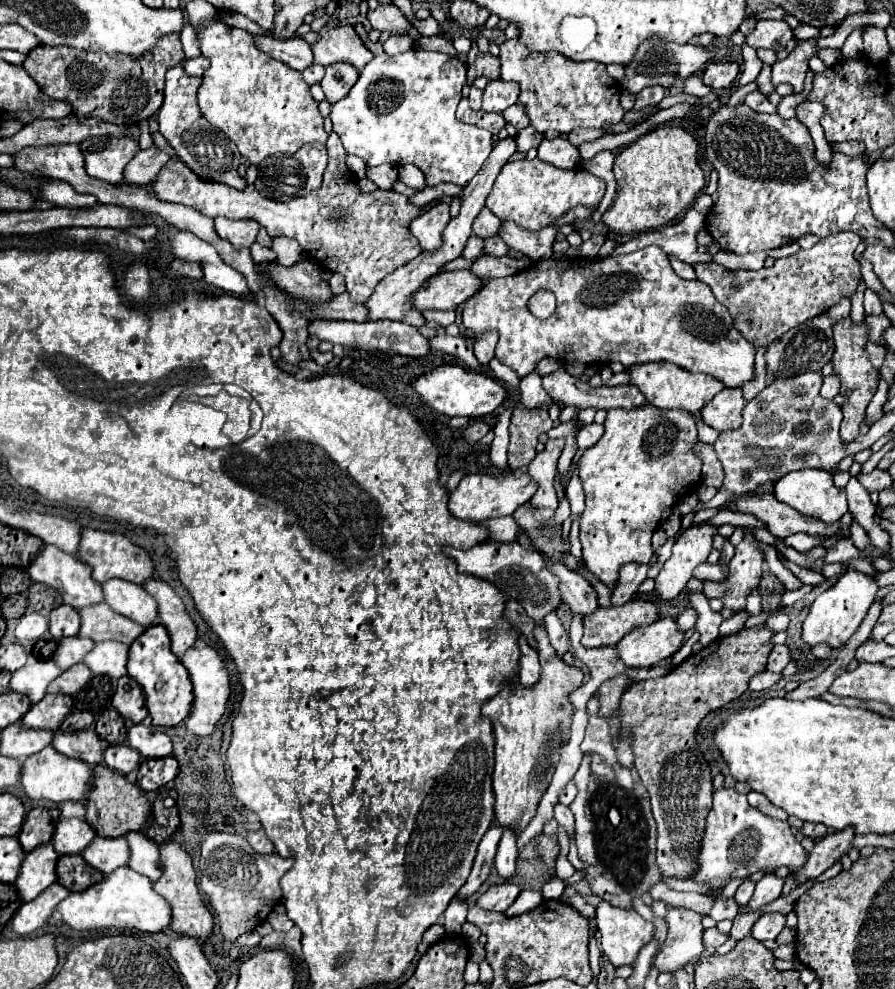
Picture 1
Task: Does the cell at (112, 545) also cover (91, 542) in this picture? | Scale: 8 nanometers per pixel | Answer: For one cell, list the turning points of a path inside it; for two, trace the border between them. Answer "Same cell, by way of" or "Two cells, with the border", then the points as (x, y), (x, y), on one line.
Same cell, by way of (102, 536)

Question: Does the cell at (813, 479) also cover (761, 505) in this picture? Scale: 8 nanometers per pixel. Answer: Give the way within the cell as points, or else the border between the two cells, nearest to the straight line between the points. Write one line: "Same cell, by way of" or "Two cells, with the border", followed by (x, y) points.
Two cells, with the border (774, 493), (778, 502), (787, 504), (790, 508), (800, 512), (800, 514), (815, 516), (818, 520), (822, 520), (824, 524), (838, 523)

